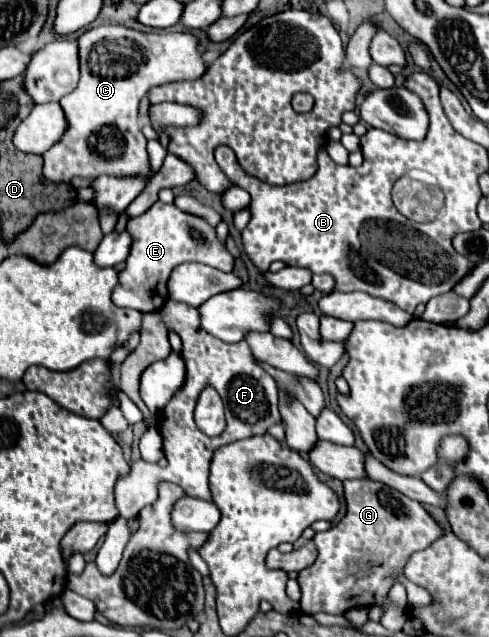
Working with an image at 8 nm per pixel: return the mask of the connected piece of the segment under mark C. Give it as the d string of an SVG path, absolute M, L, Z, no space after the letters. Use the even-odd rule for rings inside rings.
M103 25L85 31L79 39L79 69L81 79L73 93L65 95L59 105L65 111L67 129L63 139L59 139L49 151L43 155L43 175L51 183L71 183L73 177L95 179L101 175L111 177L143 177L145 183L153 177L149 167L147 155L147 139L143 137L137 113L139 101L153 89L155 85L165 85L173 81L193 81L205 73L205 63L197 51L197 39L183 31L183 33L141 33L127 29L123 25Z

